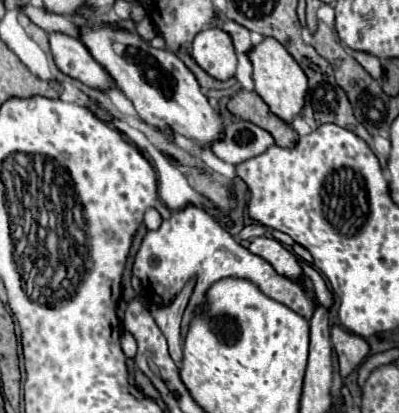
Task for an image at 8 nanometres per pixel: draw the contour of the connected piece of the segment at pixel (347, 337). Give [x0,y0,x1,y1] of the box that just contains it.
[332,326,368,378]

